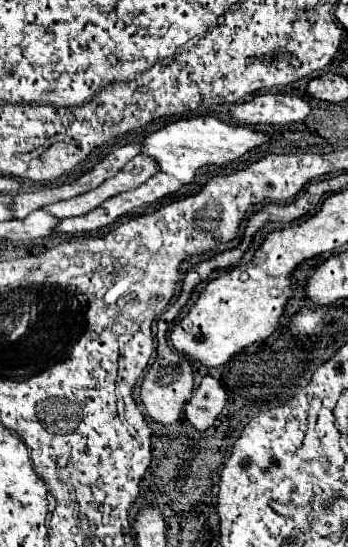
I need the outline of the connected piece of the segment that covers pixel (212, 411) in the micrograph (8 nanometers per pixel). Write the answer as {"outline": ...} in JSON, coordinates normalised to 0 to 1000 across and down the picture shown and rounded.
{"outline":[[[601,686],[583,689],[578,706],[532,742],[532,764],[566,782],[595,786],[641,753],[652,735],[647,707]]]}

